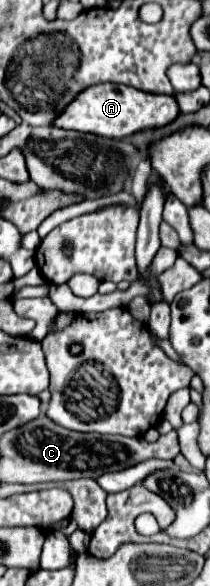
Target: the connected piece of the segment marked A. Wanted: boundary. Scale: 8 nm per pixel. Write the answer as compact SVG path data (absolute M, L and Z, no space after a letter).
M98 83L84 89L70 107L64 109L64 115L56 119L56 127L74 129L104 137L128 137L146 129L166 127L180 115L180 107L174 95L156 95L146 91L136 91L132 87L116 85L116 83Z

